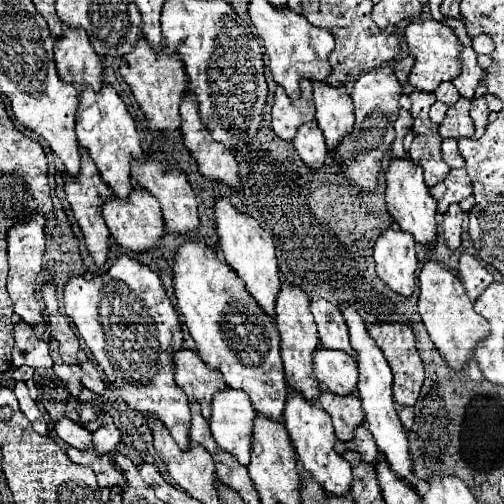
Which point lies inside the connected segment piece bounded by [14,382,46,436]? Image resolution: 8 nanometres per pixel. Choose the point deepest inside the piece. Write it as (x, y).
(28, 406)

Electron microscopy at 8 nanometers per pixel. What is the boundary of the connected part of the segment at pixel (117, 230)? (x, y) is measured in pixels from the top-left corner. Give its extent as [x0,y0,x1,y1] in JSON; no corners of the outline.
[102,190,166,254]

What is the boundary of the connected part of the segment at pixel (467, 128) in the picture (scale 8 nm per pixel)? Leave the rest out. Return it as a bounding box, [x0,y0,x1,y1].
[440,98,474,138]

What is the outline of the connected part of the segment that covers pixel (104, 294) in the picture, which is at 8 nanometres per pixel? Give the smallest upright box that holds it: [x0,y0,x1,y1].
[64,256,192,450]

